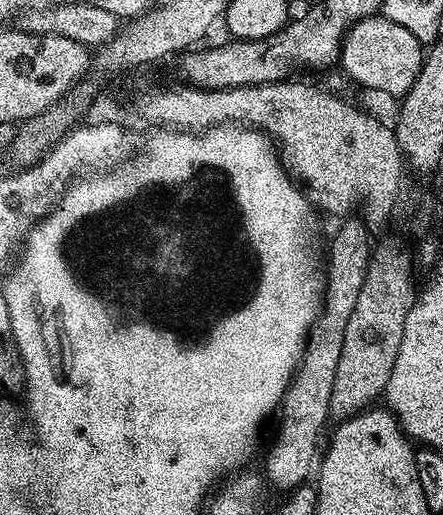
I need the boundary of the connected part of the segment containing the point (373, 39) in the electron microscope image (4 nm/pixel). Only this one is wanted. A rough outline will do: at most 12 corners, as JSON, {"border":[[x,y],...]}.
{"border":[[384,16],[342,39],[340,67],[382,94],[407,94],[424,46]]}

